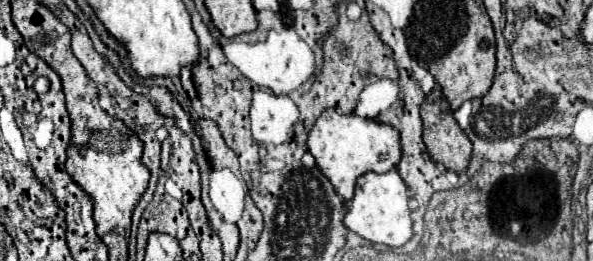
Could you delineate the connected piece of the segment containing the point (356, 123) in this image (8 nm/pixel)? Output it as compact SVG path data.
M327 109L317 123L313 125L309 139L307 139L307 149L315 157L317 167L321 173L331 181L335 191L349 201L353 197L355 183L361 175L373 171L373 173L387 173L393 169L399 161L401 155L401 145L399 145L399 133L383 123L377 123L373 119L363 119L357 115L339 115L333 109Z

